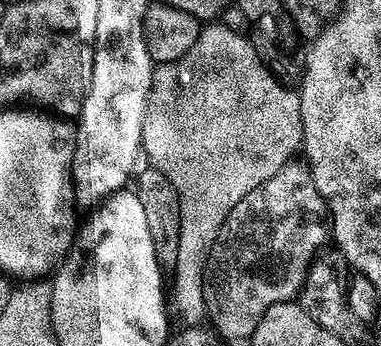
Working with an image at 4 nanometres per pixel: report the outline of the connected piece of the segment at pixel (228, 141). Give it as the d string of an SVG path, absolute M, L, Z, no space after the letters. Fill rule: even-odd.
M209 23L204 26L199 35L199 39L195 39L195 47L191 47L191 51L187 51L187 55L183 55L179 59L175 59L171 63L163 63L157 65L153 71L153 82L151 83L151 95L147 103L147 115L143 119L143 139L141 147L144 156L149 161L148 164L154 169L158 169L171 181L174 190L177 193L178 211L181 218L181 226L179 227L179 245L178 245L178 261L171 270L173 276L173 285L171 281L171 301L177 304L177 313L182 317L184 324L189 327L197 327L202 324L203 318L206 316L205 300L203 299L203 279L205 278L205 264L209 258L209 250L213 247L213 241L217 238L217 233L223 227L223 223L227 219L227 215L231 215L231 207L235 207L235 203L242 201L247 195L251 195L251 191L255 191L261 185L271 180L278 172L285 169L287 165L294 160L293 157L298 156L299 150L302 148L301 136L303 135L303 119L299 115L299 92L296 88L290 87L280 77L276 77L270 69L265 66L257 48L249 42L245 33L236 33L231 31L220 23Z

